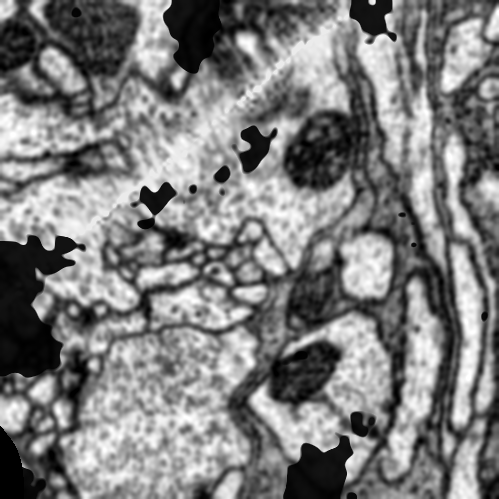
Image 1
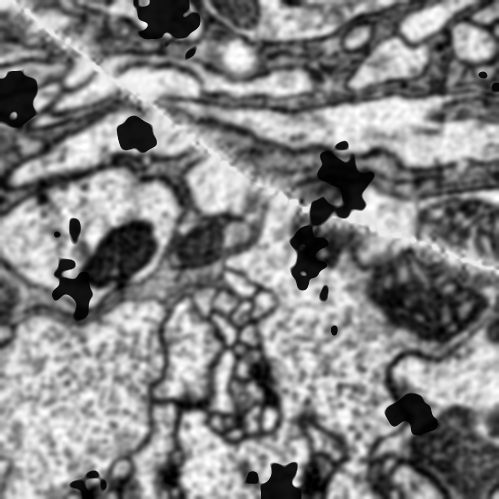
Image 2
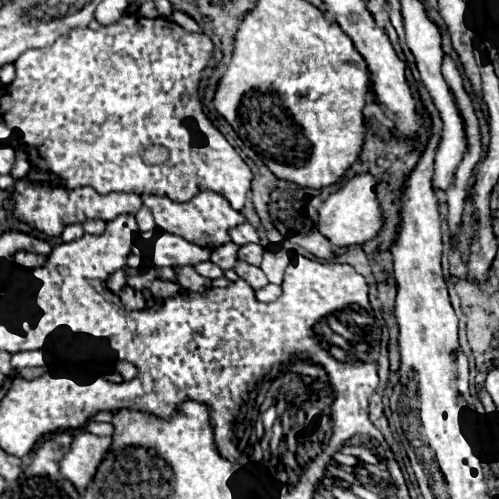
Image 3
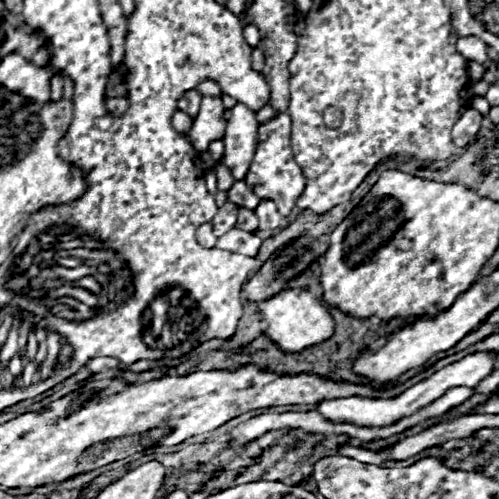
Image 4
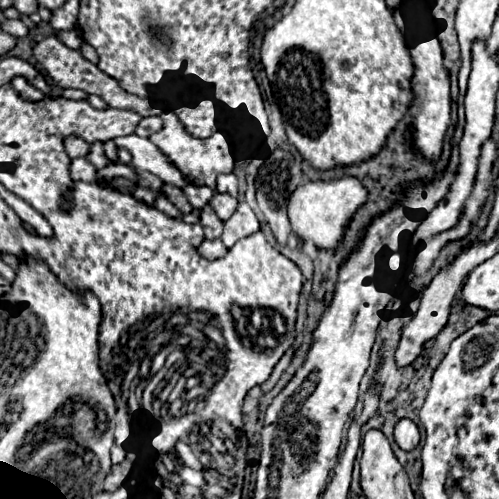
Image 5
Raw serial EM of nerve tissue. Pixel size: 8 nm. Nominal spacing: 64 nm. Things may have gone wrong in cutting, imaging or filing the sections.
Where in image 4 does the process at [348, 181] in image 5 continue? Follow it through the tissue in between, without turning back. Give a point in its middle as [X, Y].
[295, 320]

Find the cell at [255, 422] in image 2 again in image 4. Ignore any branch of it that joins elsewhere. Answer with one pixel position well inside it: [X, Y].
[190, 102]

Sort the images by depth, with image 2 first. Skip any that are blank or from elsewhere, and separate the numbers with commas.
2, 1, 4, 3, 5

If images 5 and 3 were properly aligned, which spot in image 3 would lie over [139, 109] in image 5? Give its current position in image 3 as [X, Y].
[124, 205]

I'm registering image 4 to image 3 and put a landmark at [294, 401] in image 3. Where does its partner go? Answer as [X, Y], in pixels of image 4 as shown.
[98, 276]

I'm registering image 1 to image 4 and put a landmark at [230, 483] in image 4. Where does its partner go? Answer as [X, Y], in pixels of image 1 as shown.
[488, 136]

